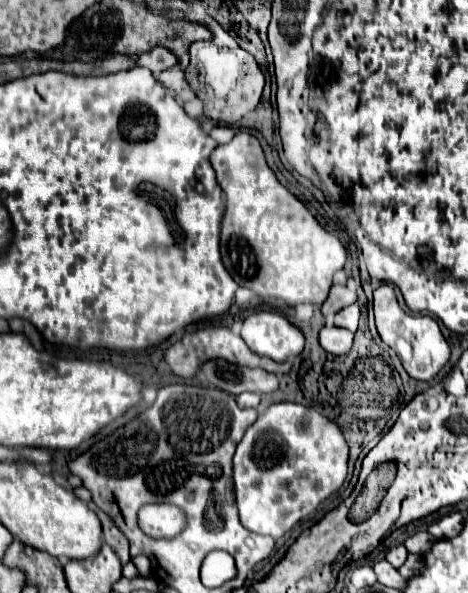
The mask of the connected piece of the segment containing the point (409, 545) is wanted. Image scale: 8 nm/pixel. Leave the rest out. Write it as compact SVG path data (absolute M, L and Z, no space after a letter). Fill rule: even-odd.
M423 530L423 532L417 532L417 534L413 534L411 538L407 538L407 540L405 540L405 548L407 548L409 552L413 552L413 554L423 556L423 554L429 552L429 548L433 546L433 542L435 542L435 538L433 538L427 530Z

